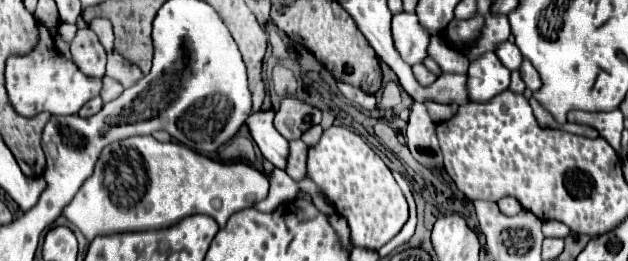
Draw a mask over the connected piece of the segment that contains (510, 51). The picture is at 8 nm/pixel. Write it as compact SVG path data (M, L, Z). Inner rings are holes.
M502 42L496 46L496 56L498 60L508 68L508 70L518 70L520 68L520 62L522 62L522 54L518 50L516 44L512 42Z

